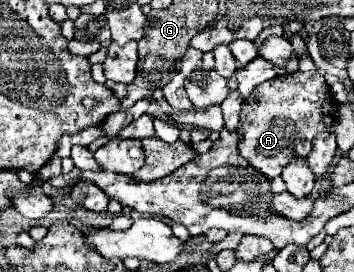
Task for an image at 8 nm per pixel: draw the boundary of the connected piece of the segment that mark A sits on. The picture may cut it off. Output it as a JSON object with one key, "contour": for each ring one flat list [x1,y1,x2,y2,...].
{"contour":[[318,70,308,72,292,72,286,74,284,80,272,78,260,84,248,100,244,100,238,122,238,154,248,160,250,166,258,168,268,180,280,176,284,164,292,160,292,156,308,158,312,152,314,138,328,130,334,124,334,98,324,76]]}

